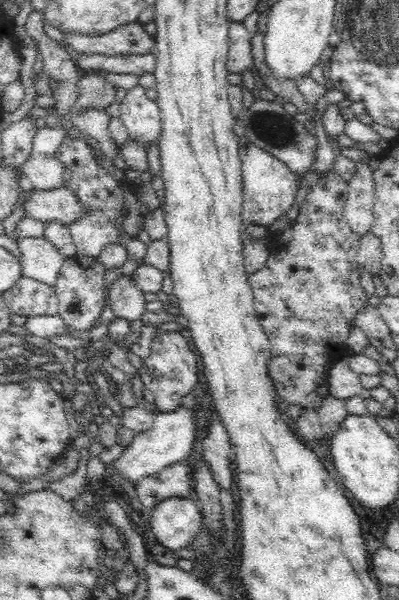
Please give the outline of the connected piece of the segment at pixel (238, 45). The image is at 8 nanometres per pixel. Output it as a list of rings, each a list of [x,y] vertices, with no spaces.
[[[230,21],[228,28],[228,60],[227,71],[231,74],[241,74],[253,66],[251,53],[251,35],[243,23]]]

